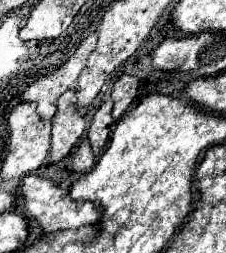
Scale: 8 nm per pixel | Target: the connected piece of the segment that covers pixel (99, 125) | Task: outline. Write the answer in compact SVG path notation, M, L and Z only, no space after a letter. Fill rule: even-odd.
M105 100L101 104L101 108L95 112L93 120L91 120L91 126L89 126L89 132L87 132L87 138L93 146L93 152L95 156L99 156L109 140L109 132L111 132L111 126L113 126L113 118L111 118L111 110L113 110L113 102L111 100Z

